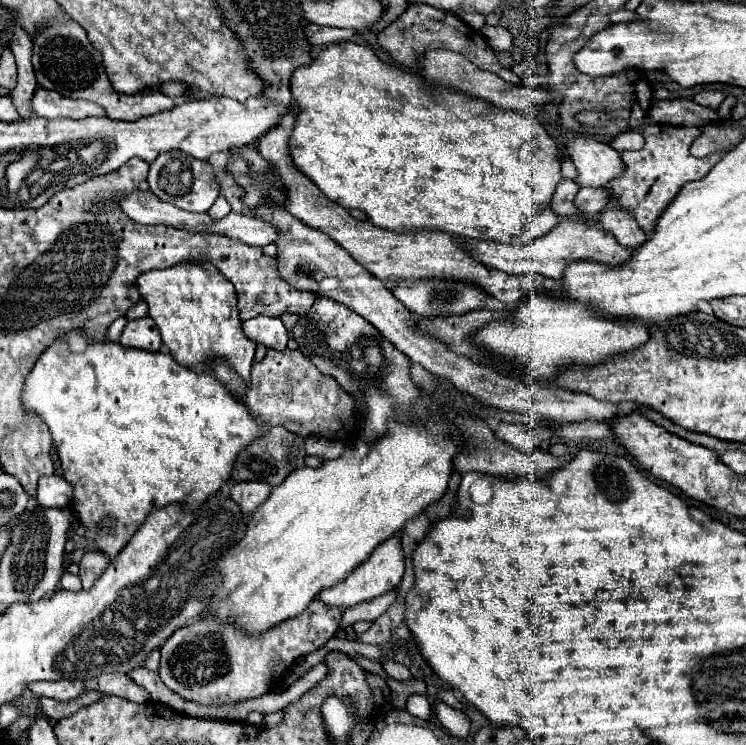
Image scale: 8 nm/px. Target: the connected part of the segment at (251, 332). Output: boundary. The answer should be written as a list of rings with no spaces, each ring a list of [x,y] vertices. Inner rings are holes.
[[[258,316],[254,320],[246,320],[242,324],[242,328],[244,328],[244,334],[256,344],[262,344],[270,350],[284,350],[286,348],[288,330],[284,328],[284,324],[278,318]]]

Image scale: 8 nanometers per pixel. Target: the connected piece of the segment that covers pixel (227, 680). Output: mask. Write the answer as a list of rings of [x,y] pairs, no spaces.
[[[314,598],[302,614],[272,626],[260,636],[250,636],[234,622],[206,616],[190,626],[178,628],[170,640],[166,640],[158,674],[170,690],[200,704],[230,704],[258,698],[274,690],[300,656],[322,648],[336,634],[340,618],[342,614],[326,608],[318,598]]]

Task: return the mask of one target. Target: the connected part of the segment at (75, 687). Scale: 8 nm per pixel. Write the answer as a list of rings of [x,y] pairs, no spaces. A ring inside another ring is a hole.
[[[56,680],[56,682],[38,682],[32,684],[30,690],[38,696],[46,696],[46,698],[54,698],[67,702],[77,698],[84,692],[84,683],[81,680]]]

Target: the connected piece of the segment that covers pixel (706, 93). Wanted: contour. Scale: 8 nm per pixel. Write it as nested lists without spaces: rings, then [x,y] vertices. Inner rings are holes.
[[[702,90],[694,96],[694,102],[700,104],[700,106],[706,106],[706,108],[712,108],[712,110],[718,110],[720,104],[724,102],[724,94],[720,90]]]

